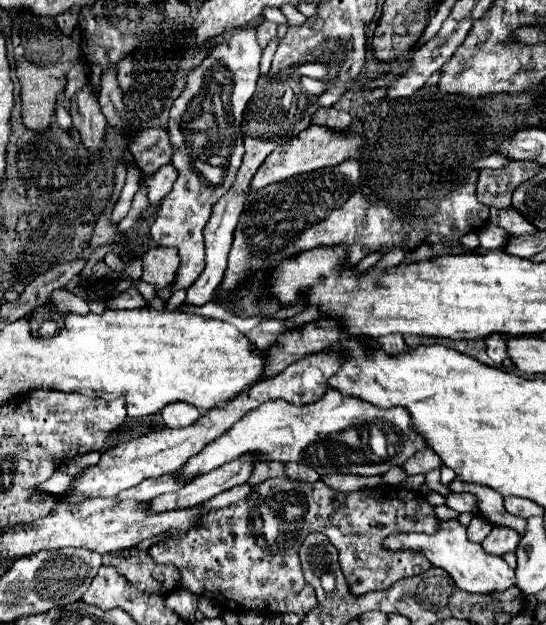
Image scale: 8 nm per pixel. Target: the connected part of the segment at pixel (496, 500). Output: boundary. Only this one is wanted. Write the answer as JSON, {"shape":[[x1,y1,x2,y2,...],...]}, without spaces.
{"shape":[[455,477,455,481,449,483,449,489,451,491,457,491,457,493,473,493,475,499,477,499,477,509,479,513,493,525,501,525,501,527,509,527,509,529,515,529,519,535,525,535,527,531,527,521,521,519,521,517,509,517,509,513,505,513,505,507,503,507,503,497,485,487,485,485,475,485,475,483,465,483,461,481,459,477]]}

